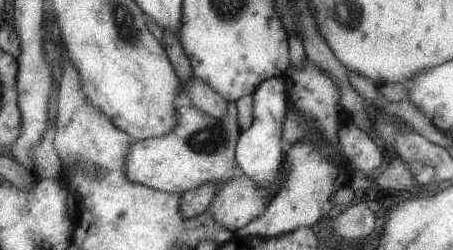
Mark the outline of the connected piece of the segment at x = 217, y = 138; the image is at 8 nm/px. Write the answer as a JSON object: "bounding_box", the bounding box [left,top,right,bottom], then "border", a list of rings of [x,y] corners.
{"bounding_box":[126,102,242,193],"border":[[[237,102],[227,104],[226,114],[222,118],[216,119],[207,115],[192,104],[177,109],[179,111],[180,122],[176,124],[176,130],[161,137],[151,137],[135,141],[126,156],[126,174],[132,182],[140,182],[144,186],[152,186],[156,190],[164,190],[170,193],[184,193],[189,190],[196,190],[206,186],[208,182],[214,184],[216,180],[230,182],[232,178],[238,178],[242,173],[237,160],[237,146],[242,130],[239,126],[239,110]]]}

